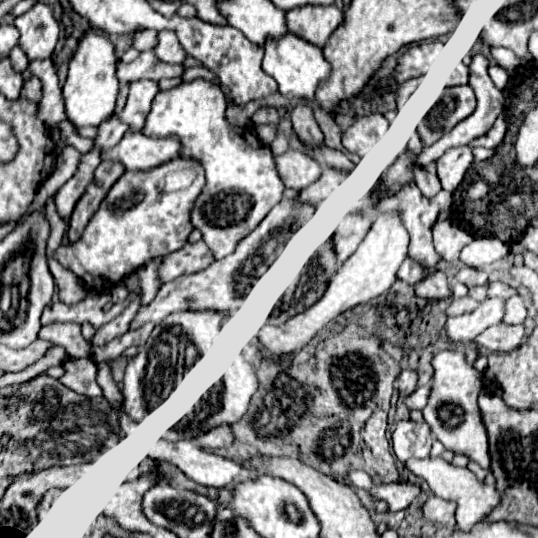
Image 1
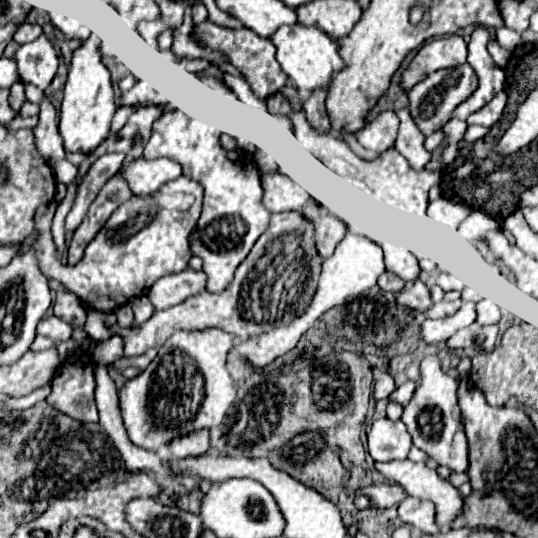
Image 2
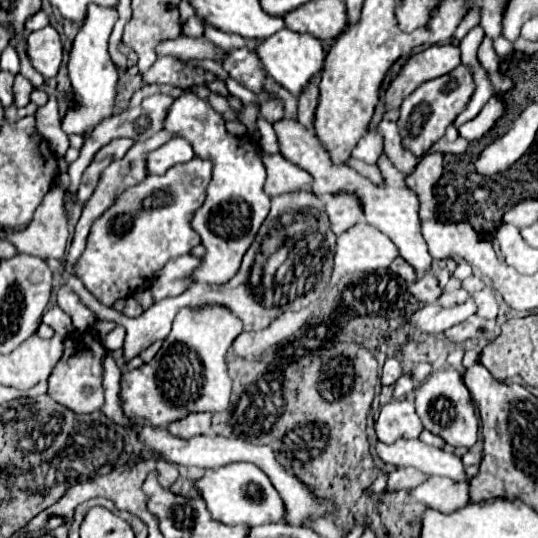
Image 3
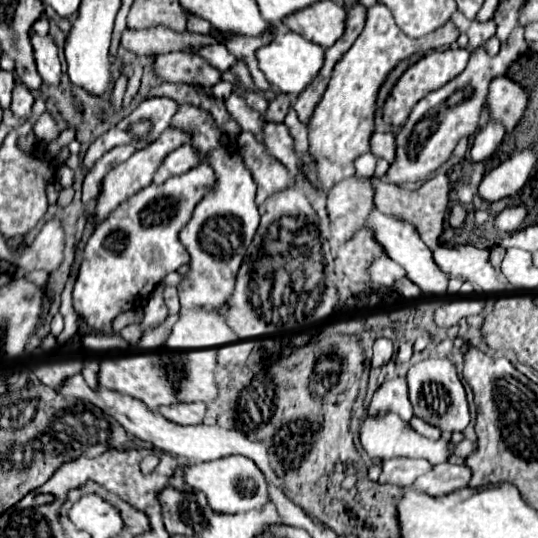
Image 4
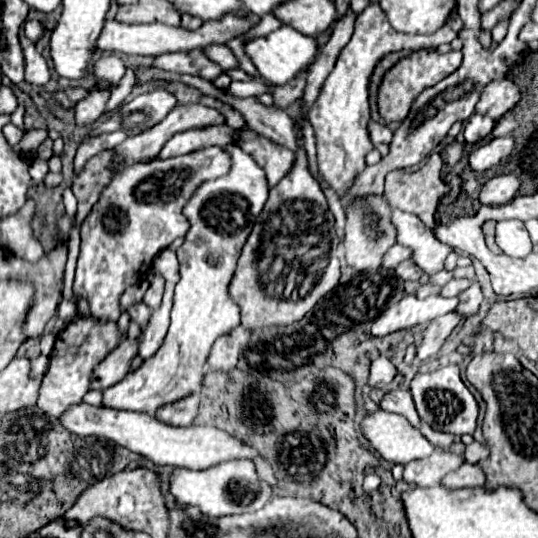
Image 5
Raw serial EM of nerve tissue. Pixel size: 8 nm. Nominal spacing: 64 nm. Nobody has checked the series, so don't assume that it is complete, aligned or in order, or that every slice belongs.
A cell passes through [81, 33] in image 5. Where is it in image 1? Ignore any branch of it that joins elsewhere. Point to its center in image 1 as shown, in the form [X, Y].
[91, 87]

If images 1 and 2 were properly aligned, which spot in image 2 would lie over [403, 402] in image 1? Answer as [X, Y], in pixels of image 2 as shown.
[382, 403]

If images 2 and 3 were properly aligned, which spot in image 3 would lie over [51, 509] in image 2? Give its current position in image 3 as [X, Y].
[61, 492]

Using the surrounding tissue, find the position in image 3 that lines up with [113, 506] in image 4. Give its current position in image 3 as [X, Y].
[120, 522]

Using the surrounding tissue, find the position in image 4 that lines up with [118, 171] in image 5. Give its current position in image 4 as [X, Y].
[123, 191]

